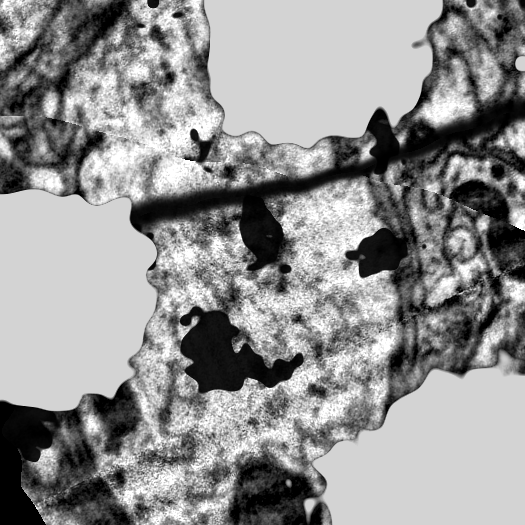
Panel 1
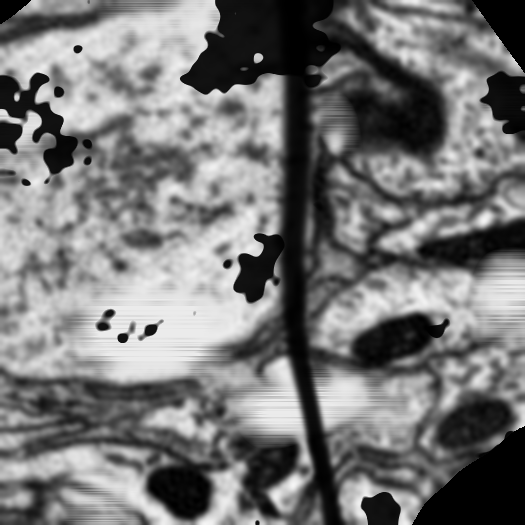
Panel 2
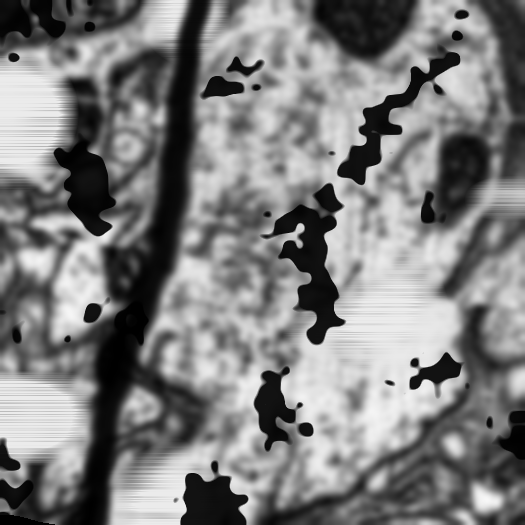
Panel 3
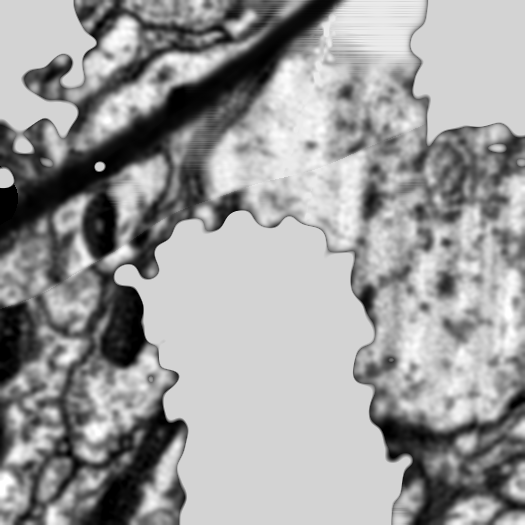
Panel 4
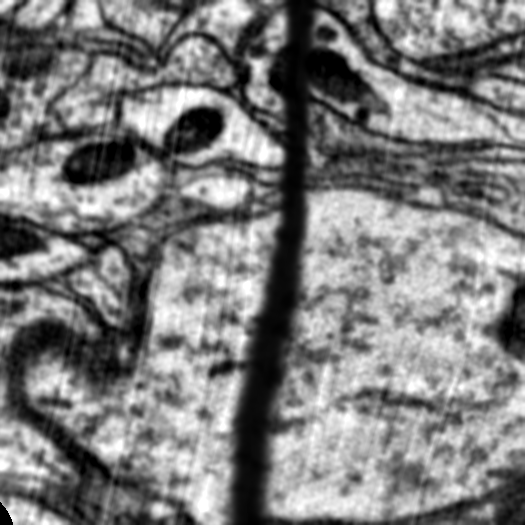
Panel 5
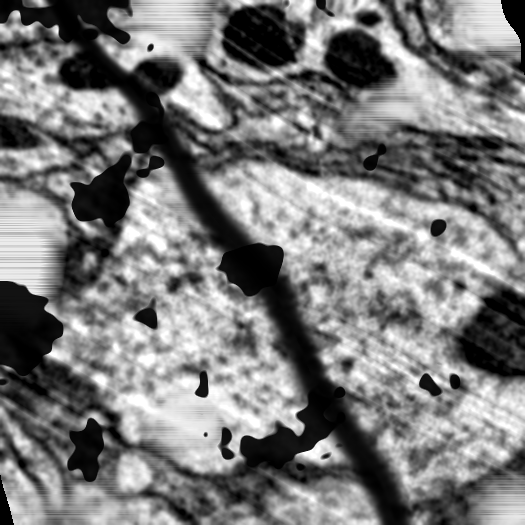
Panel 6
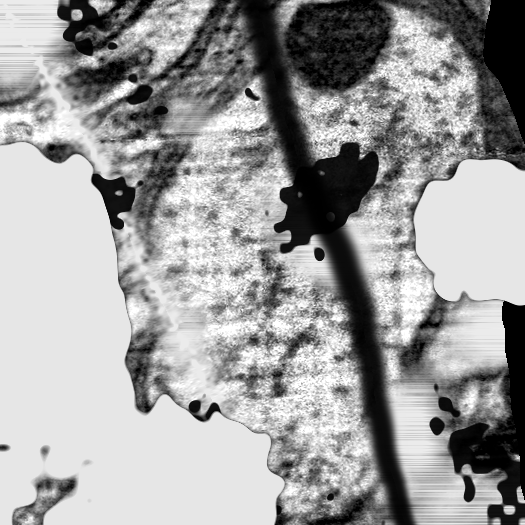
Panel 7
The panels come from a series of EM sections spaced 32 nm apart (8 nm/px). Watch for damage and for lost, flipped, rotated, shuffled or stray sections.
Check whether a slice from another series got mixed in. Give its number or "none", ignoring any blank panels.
none

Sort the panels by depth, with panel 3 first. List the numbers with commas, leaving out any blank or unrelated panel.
3, 1, 7, 5, 6, 2, 4

